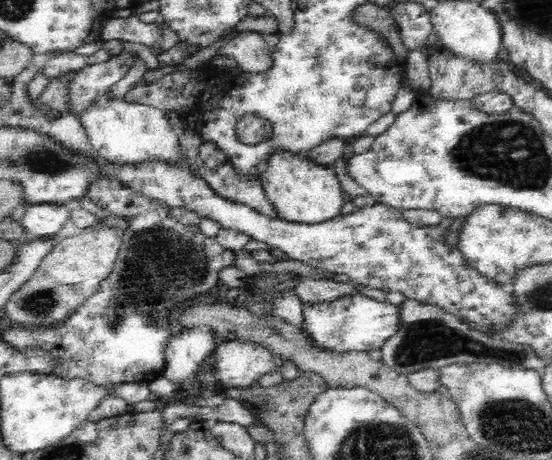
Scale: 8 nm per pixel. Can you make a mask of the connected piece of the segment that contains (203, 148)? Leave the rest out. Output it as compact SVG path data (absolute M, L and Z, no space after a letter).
M202 139L199 153L196 156L196 163L198 172L207 178L211 188L215 188L215 191L219 192L221 196L227 196L228 199L233 199L237 203L245 203L269 219L280 218L277 206L267 197L267 188L265 188L264 181L261 181L261 174L255 172L255 170L247 170L246 172L239 170L237 164L231 160L231 156L215 140Z

